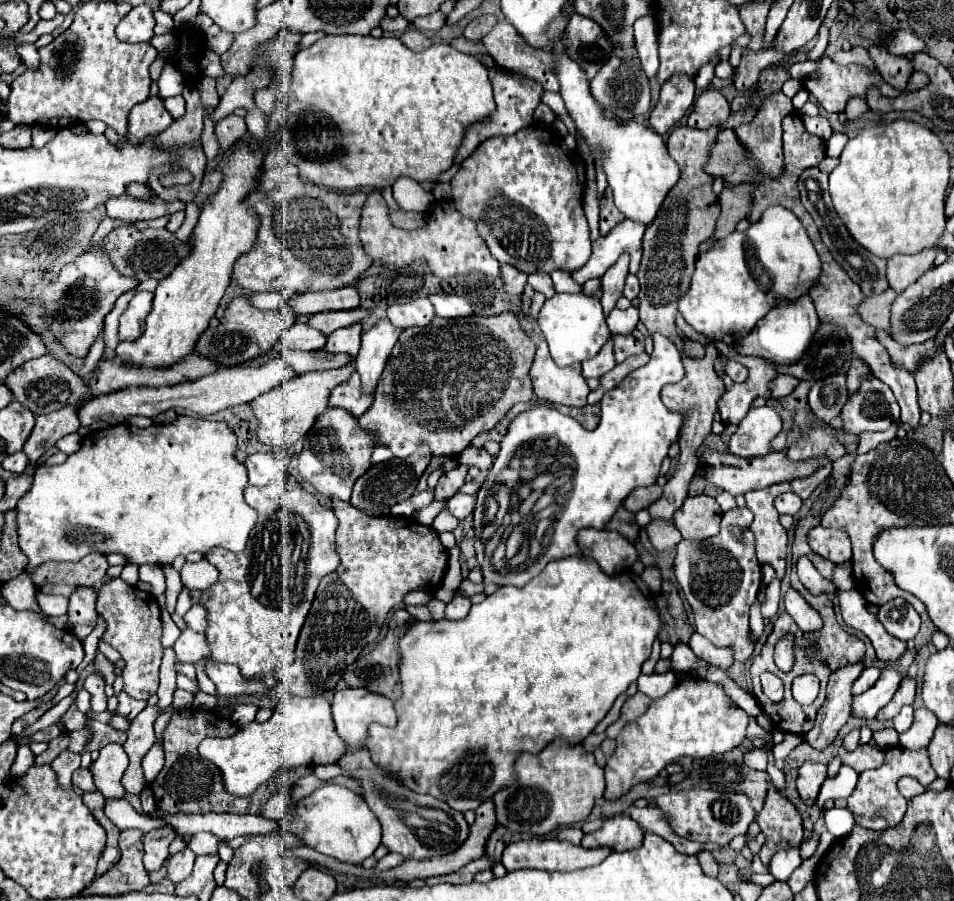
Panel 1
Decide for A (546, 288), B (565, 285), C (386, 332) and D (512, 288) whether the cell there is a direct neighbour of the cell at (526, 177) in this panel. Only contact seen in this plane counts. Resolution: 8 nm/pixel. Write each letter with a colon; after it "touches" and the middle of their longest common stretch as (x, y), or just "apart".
A: touches (539, 271)
B: touches (561, 269)
C: apart
D: touches (515, 267)

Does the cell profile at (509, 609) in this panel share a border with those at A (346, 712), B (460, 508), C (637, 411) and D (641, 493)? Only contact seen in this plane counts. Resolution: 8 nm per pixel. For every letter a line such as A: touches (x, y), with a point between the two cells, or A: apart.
A: touches (382, 724)
B: apart
C: touches (539, 572)
D: apart

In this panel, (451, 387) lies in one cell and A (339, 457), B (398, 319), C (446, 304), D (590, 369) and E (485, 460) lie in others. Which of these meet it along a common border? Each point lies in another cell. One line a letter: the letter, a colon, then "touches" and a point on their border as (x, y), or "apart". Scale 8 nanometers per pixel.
A: touches (368, 431)
B: touches (421, 325)
C: touches (453, 318)
D: apart
E: touches (463, 449)

